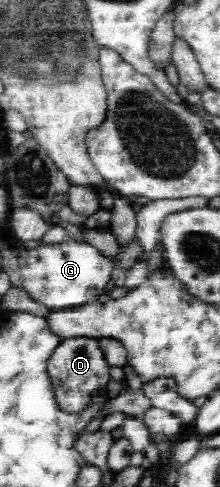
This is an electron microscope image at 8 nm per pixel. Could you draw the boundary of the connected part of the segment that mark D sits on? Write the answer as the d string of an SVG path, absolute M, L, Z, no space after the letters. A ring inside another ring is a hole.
M66 336L47 361L47 372L57 404L66 412L79 412L89 402L91 393L110 381L109 368L99 339Z

